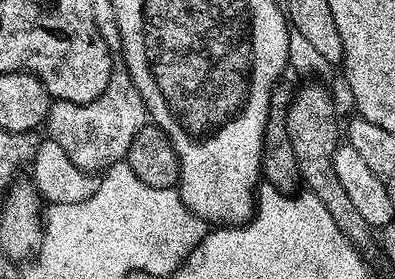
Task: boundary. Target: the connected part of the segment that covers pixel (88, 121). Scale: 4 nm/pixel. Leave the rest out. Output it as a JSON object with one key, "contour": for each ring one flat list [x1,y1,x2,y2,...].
{"contour":[[125,67,115,68,108,87,99,97,92,99,92,103,77,105,55,100,44,122,45,128,50,128,49,140,64,149,66,159,84,172,97,175,118,161,125,161,136,131,140,131,140,127,146,124,146,104,140,99,140,91,136,91]]}

